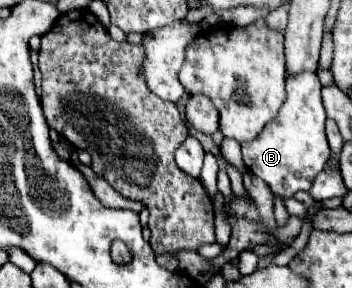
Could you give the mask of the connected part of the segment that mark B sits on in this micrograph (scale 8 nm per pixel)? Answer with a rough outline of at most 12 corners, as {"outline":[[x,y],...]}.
{"outline":[[314,71],[288,75],[282,111],[244,165],[274,195],[310,191],[330,159]]}

